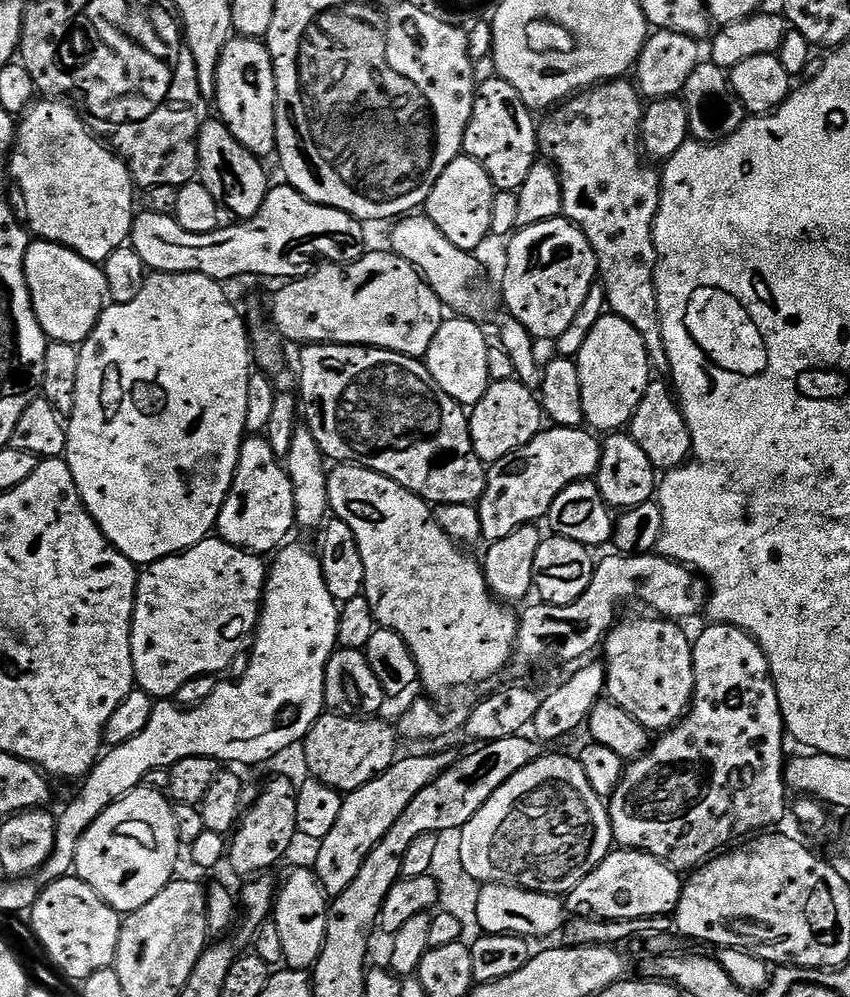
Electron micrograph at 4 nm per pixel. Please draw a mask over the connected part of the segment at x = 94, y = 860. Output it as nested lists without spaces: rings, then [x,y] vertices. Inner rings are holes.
[[[143,786],[126,793],[120,800],[113,800],[112,805],[82,834],[74,875],[121,914],[146,906],[150,898],[158,898],[158,894],[162,894],[162,890],[177,875],[176,859],[182,851],[178,830],[174,826],[173,807],[173,801],[165,793]]]

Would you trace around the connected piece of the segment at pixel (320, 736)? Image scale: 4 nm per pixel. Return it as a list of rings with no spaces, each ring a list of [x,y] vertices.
[[[322,714],[302,741],[304,764],[312,771],[309,772],[311,779],[320,780],[326,786],[336,789],[337,792],[347,794],[358,790],[363,784],[391,768],[398,756],[398,751],[396,752],[398,732],[393,725],[391,728],[382,721],[383,719],[380,718],[337,718],[332,714]]]

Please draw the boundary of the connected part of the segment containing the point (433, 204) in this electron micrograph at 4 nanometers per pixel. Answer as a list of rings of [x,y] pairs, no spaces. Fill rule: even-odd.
[[[461,154],[454,162],[450,162],[450,166],[446,166],[446,170],[442,170],[442,178],[438,178],[434,190],[428,196],[426,214],[434,222],[434,226],[438,226],[438,230],[442,230],[442,234],[446,234],[446,238],[450,238],[450,242],[454,242],[454,246],[475,253],[476,247],[484,239],[489,239],[492,231],[490,210],[494,206],[495,197],[496,192],[492,187],[492,180],[486,174],[486,170],[482,170],[482,166],[478,162],[474,162],[470,157]]]

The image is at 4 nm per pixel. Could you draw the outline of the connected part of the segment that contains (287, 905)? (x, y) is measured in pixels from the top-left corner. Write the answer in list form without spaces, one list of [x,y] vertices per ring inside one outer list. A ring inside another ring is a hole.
[[[296,868],[284,880],[284,885],[279,885],[274,896],[274,923],[278,926],[278,935],[282,938],[284,951],[284,964],[292,970],[311,970],[316,966],[316,960],[324,949],[324,939],[328,929],[329,897],[324,897],[324,888],[320,880],[308,868]]]

